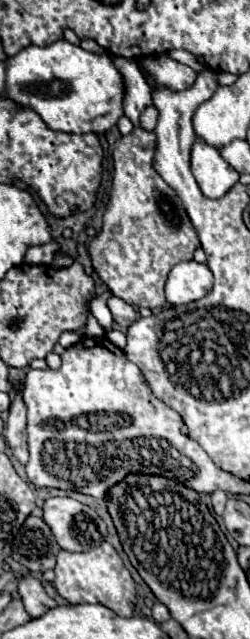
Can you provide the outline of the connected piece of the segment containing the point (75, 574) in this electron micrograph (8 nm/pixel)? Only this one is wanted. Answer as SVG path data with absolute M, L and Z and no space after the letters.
M102 542L92 552L82 552L82 554L62 550L54 572L56 572L54 588L70 604L104 604L122 618L130 618L134 614L136 584L112 544Z

